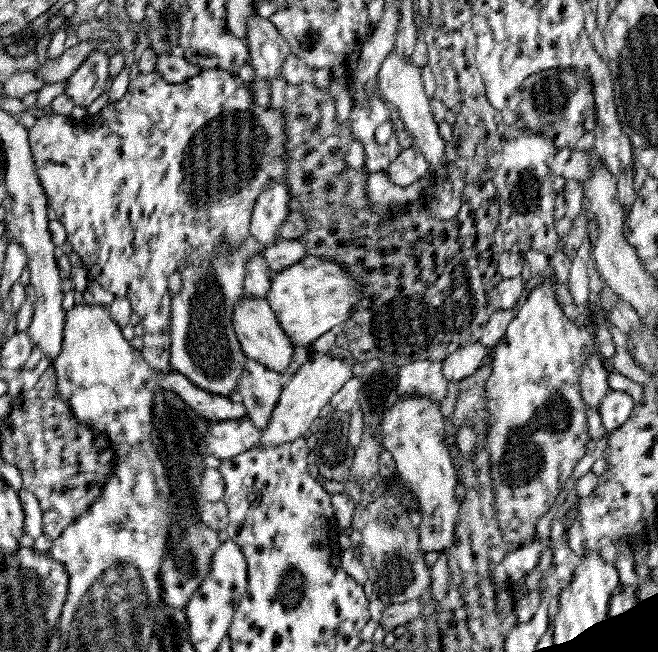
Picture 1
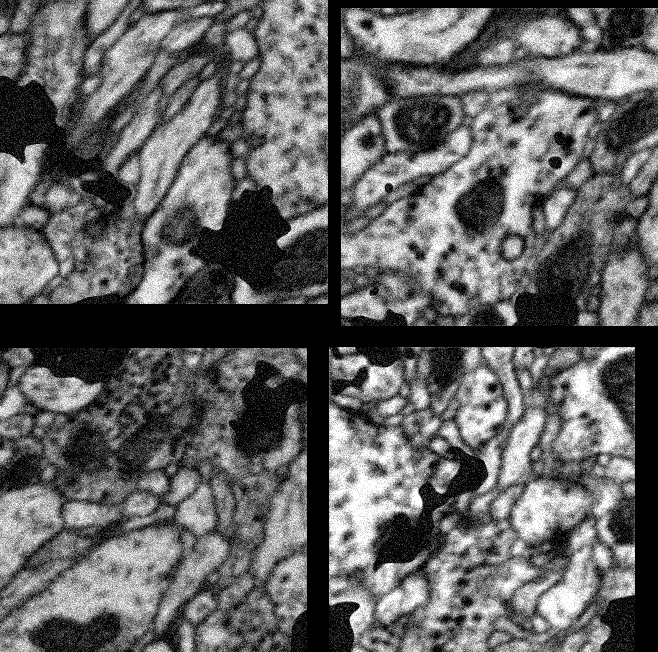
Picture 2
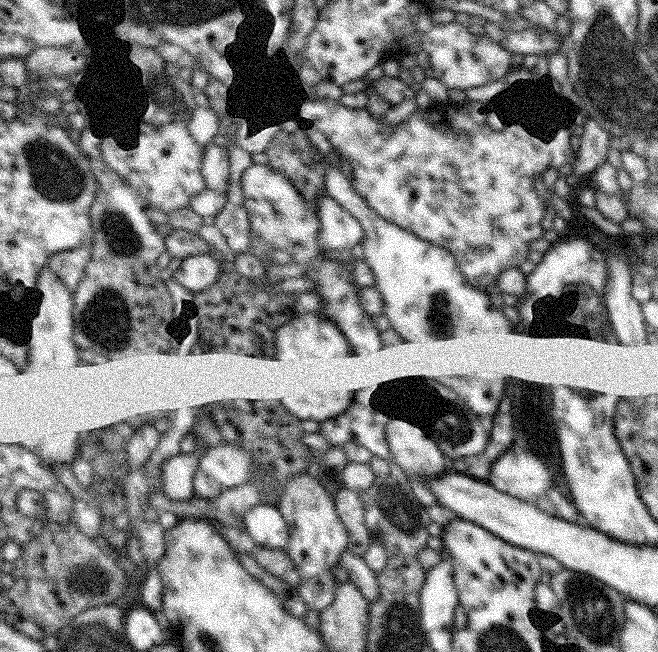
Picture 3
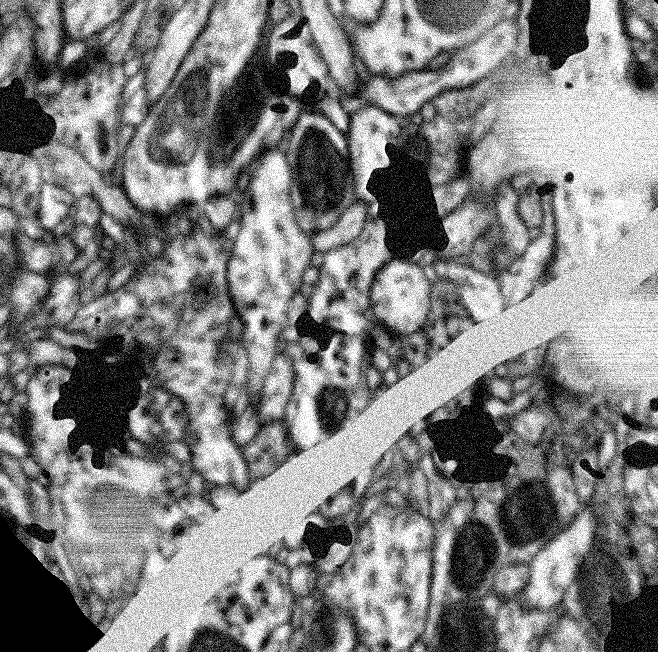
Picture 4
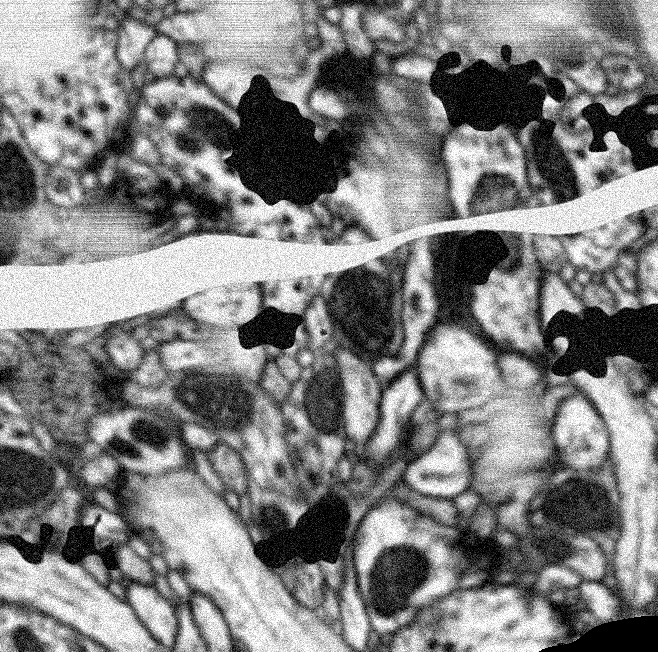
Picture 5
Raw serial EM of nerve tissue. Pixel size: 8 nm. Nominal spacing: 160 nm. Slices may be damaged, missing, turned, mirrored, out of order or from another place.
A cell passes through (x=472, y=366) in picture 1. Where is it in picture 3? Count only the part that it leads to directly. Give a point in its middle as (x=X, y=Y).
(x=265, y=525)

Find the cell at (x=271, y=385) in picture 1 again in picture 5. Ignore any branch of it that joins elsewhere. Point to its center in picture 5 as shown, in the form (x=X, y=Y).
(x=359, y=292)

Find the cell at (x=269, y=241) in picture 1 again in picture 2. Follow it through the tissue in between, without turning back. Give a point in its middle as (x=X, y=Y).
(x=402, y=598)

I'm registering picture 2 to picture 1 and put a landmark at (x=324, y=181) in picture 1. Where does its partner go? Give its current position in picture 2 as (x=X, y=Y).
(x=445, y=622)

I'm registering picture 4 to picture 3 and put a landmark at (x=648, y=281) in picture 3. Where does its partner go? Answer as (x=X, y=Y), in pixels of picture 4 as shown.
(x=113, y=116)

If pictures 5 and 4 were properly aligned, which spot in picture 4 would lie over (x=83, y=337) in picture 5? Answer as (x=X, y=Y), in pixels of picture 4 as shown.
(x=509, y=424)

